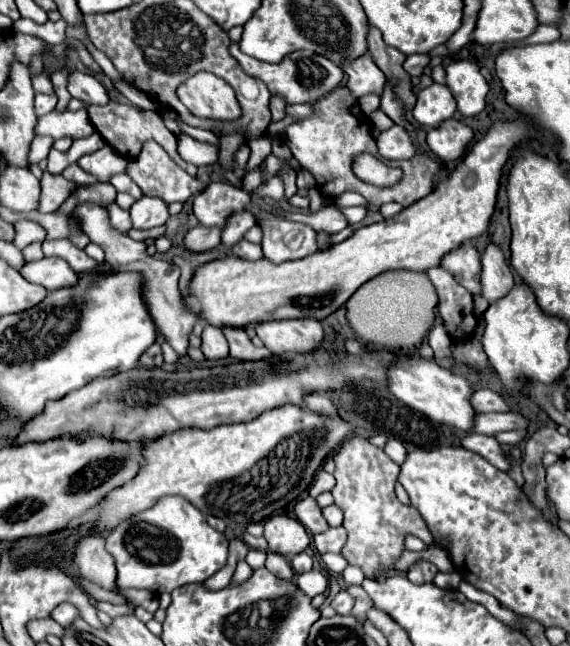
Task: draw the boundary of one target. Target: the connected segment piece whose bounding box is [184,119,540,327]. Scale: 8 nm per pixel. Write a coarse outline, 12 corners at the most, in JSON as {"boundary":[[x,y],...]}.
{"boundary":[[496,121],[430,195],[298,261],[230,255],[184,305],[214,327],[320,321],[384,271],[488,231],[512,149]]}

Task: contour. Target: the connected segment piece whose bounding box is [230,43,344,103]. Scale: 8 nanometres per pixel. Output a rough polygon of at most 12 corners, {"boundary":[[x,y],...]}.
{"boundary":[[308,49],[280,63],[230,51],[248,75],[288,103],[314,103],[344,77]]}

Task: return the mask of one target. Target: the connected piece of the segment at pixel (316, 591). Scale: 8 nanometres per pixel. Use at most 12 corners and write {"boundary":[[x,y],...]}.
{"boundary":[[312,569],[296,577],[296,585],[312,599],[326,591],[328,581]]}

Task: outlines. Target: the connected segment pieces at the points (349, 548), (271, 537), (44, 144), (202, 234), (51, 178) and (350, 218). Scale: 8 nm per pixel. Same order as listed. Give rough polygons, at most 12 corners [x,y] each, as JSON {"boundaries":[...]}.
{"boundaries":[[[364,437],[334,455],[342,555],[370,579],[406,535],[434,543],[396,499],[400,467]],[[288,515],[264,521],[270,551],[302,553],[310,535],[300,521]],[[34,137],[30,163],[46,159],[54,139]],[[194,227],[184,247],[202,253],[216,249],[220,227]],[[44,171],[40,213],[54,213],[78,185]],[[338,207],[348,225],[360,223],[366,215],[364,207]]]}

